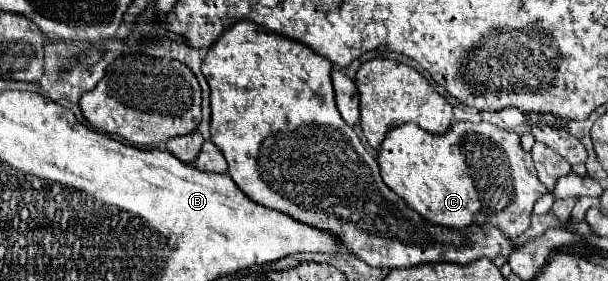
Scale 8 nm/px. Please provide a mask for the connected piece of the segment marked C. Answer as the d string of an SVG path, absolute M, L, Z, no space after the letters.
M456 122L446 134L428 134L418 124L402 124L394 128L378 154L380 172L388 188L396 190L416 212L428 222L452 228L466 228L468 224L490 224L504 232L510 240L530 228L530 214L536 200L548 194L548 188L540 184L536 168L528 152L520 146L520 136L512 130L502 130L486 122Z

